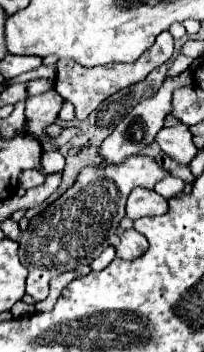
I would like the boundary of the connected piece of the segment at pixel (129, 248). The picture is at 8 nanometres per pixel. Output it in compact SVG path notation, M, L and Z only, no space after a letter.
M128 229L120 235L120 245L116 247L116 255L120 259L136 259L148 249L146 237L142 237L136 229Z

